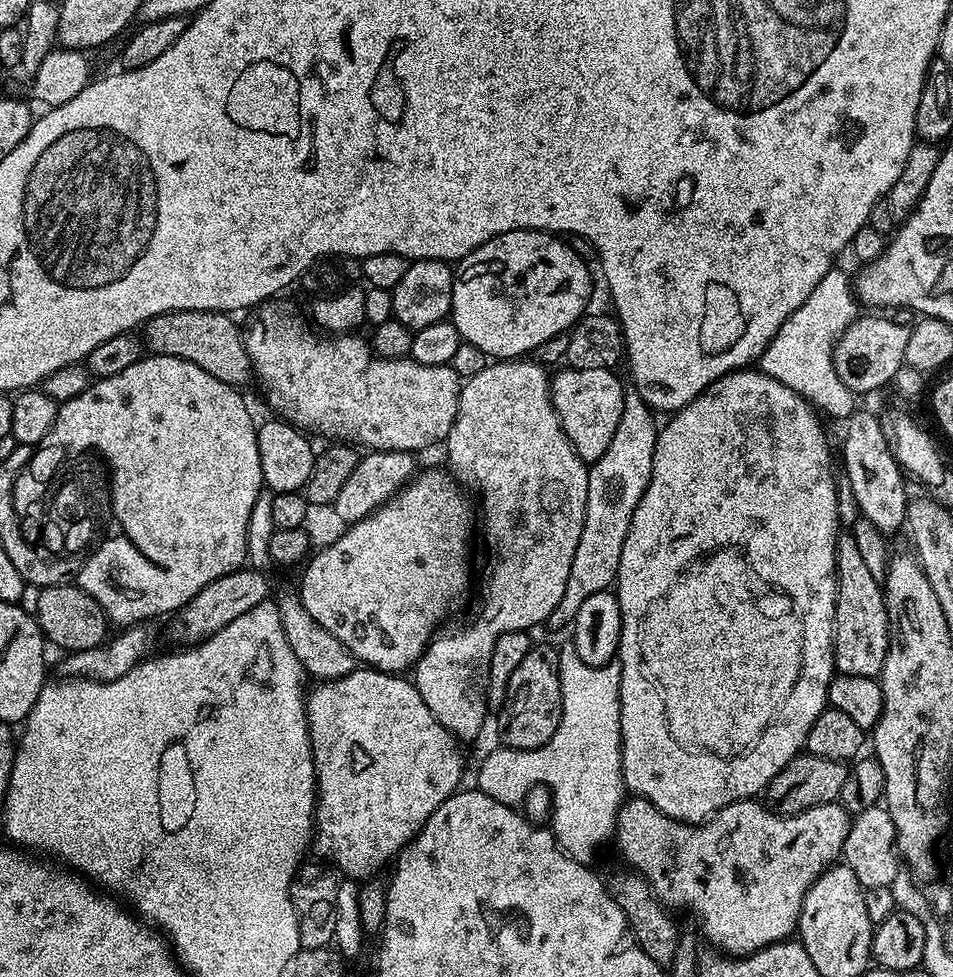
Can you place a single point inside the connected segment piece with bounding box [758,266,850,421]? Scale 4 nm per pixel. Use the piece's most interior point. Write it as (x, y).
(800, 356)

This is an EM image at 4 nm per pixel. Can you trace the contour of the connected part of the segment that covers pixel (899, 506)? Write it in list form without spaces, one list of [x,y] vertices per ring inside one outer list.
[[[856,412],[847,417],[844,428],[844,472],[843,475],[850,482],[854,490],[856,504],[860,508],[863,519],[874,522],[878,530],[891,534],[895,528],[903,529],[910,507],[908,496],[904,493],[905,473],[888,439],[884,433],[884,426],[879,415],[872,412]]]

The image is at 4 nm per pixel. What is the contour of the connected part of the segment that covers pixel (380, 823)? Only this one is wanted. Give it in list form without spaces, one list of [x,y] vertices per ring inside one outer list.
[[[358,666],[337,680],[325,680],[307,693],[308,729],[316,767],[314,848],[337,873],[368,882],[411,844],[420,827],[461,787],[464,760],[455,736],[430,714],[415,683],[400,674]]]

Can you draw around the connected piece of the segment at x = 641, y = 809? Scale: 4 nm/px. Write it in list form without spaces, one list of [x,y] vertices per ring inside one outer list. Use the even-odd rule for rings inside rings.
[[[640,796],[625,799],[616,815],[614,841],[627,867],[637,871],[648,881],[661,904],[669,909],[685,908],[696,915],[704,936],[713,949],[732,958],[748,956],[779,940],[787,940],[797,931],[800,911],[810,886],[824,872],[841,859],[853,817],[833,802],[814,806],[793,816],[783,815],[771,807],[760,805],[756,798],[727,804],[703,820],[701,824],[687,824],[670,818],[648,800]]]

